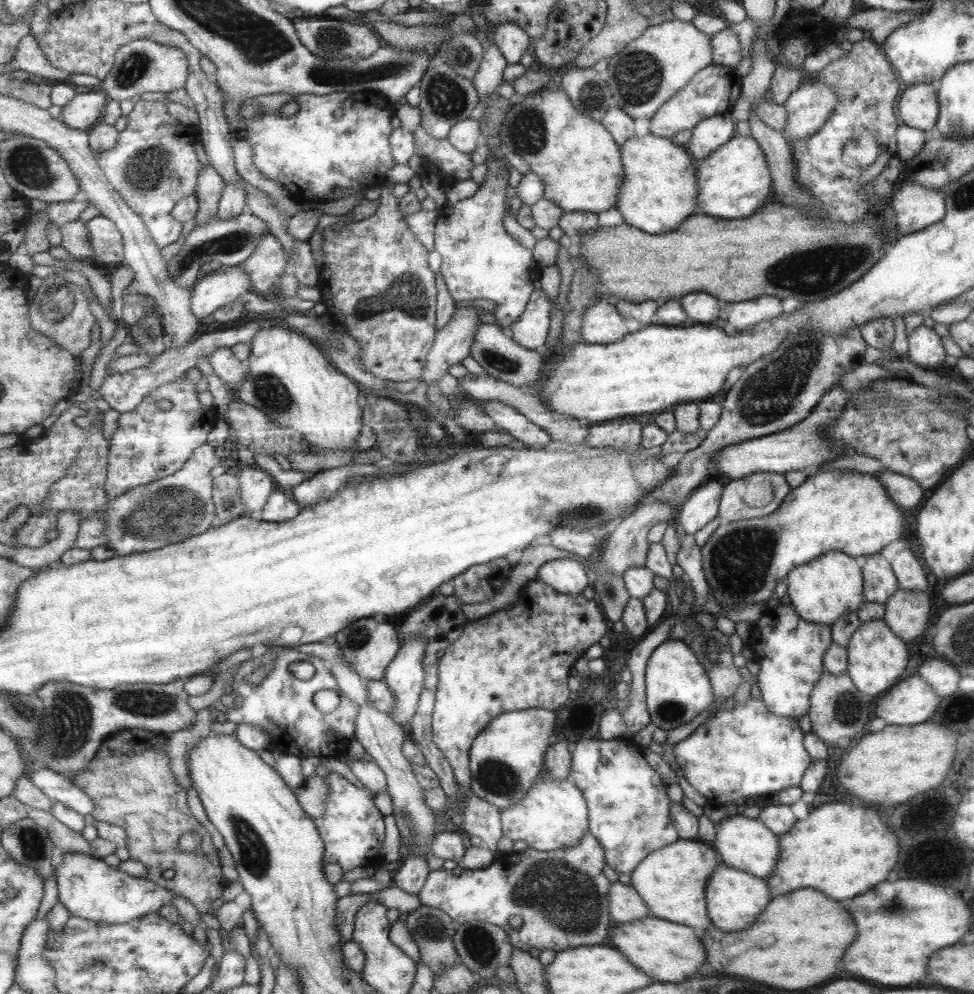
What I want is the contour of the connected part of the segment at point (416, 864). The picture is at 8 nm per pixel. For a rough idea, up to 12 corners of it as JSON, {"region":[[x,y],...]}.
{"region":[[426,853],[404,858],[395,885],[421,895],[431,872]]}

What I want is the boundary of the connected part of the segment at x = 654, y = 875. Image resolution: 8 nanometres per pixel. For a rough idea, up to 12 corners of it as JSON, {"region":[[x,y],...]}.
{"region":[[680,837],[631,874],[656,918],[712,922],[706,885],[722,860]]}

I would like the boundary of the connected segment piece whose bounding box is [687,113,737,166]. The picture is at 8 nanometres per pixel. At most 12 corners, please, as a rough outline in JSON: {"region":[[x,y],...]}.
{"region":[[732,114],[701,120],[687,147],[696,166],[736,136]]}

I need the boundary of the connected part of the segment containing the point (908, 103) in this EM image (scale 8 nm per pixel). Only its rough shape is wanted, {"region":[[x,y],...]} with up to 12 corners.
{"region":[[937,84],[903,86],[900,122],[935,133]]}

